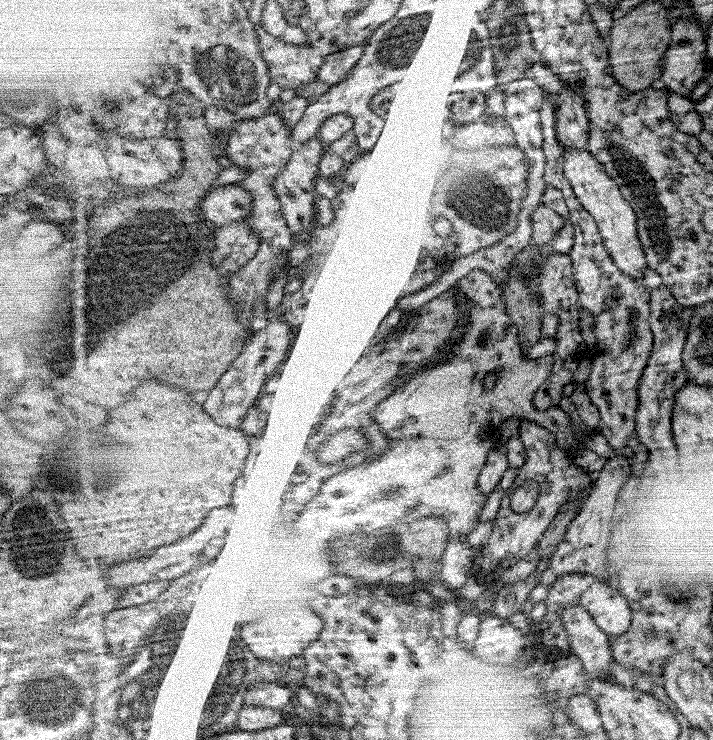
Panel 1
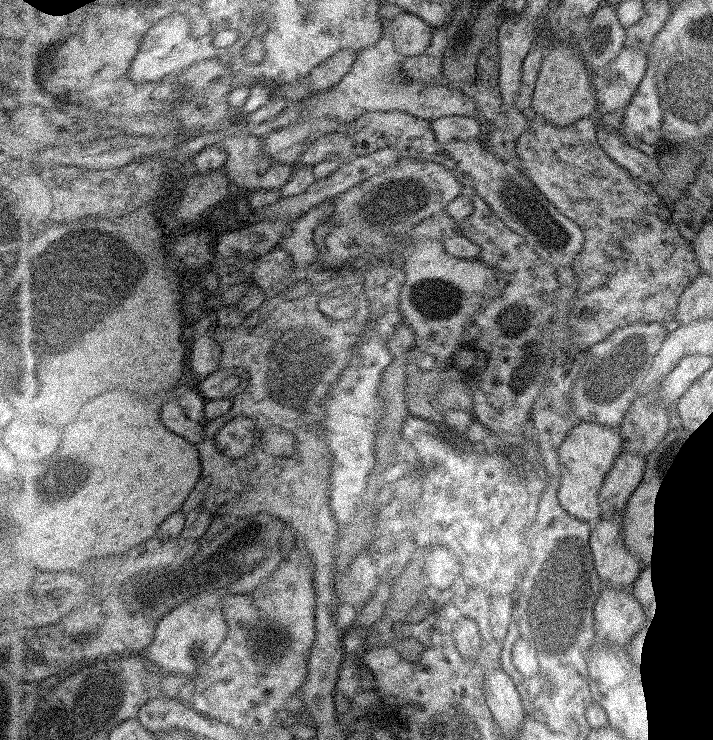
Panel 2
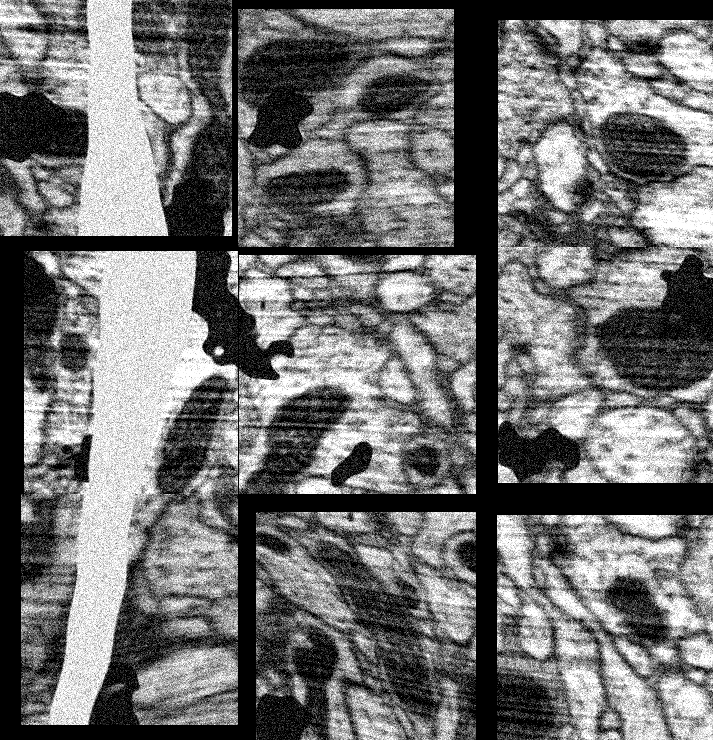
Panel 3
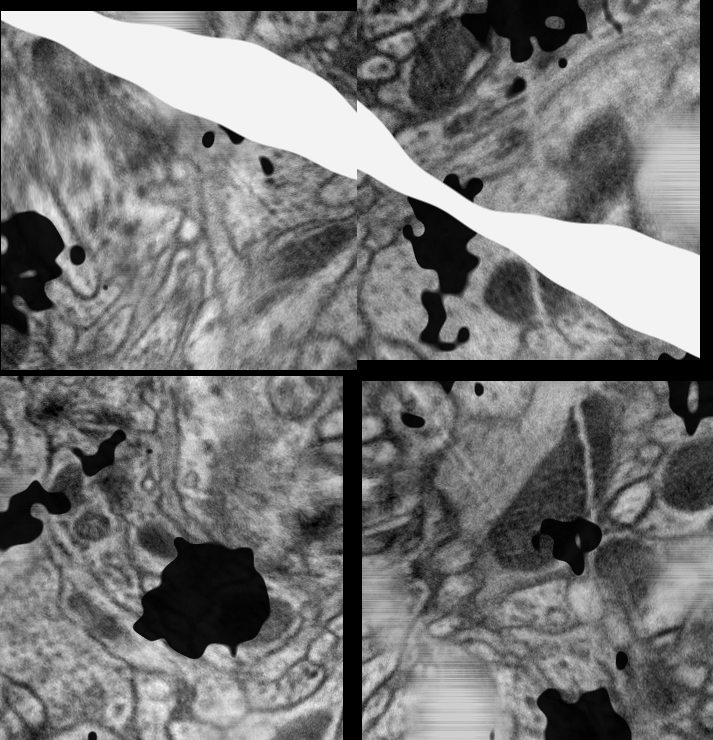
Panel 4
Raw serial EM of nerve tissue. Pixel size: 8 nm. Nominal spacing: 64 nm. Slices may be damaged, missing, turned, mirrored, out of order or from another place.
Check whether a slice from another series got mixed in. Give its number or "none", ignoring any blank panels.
3

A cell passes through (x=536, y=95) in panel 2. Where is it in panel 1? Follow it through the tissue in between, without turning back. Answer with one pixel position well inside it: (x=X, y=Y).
(x=637, y=44)

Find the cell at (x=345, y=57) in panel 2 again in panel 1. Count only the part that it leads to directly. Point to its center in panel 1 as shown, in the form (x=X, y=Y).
(x=339, y=65)

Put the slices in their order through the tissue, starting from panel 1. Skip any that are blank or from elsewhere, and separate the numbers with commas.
1, 4, 2

